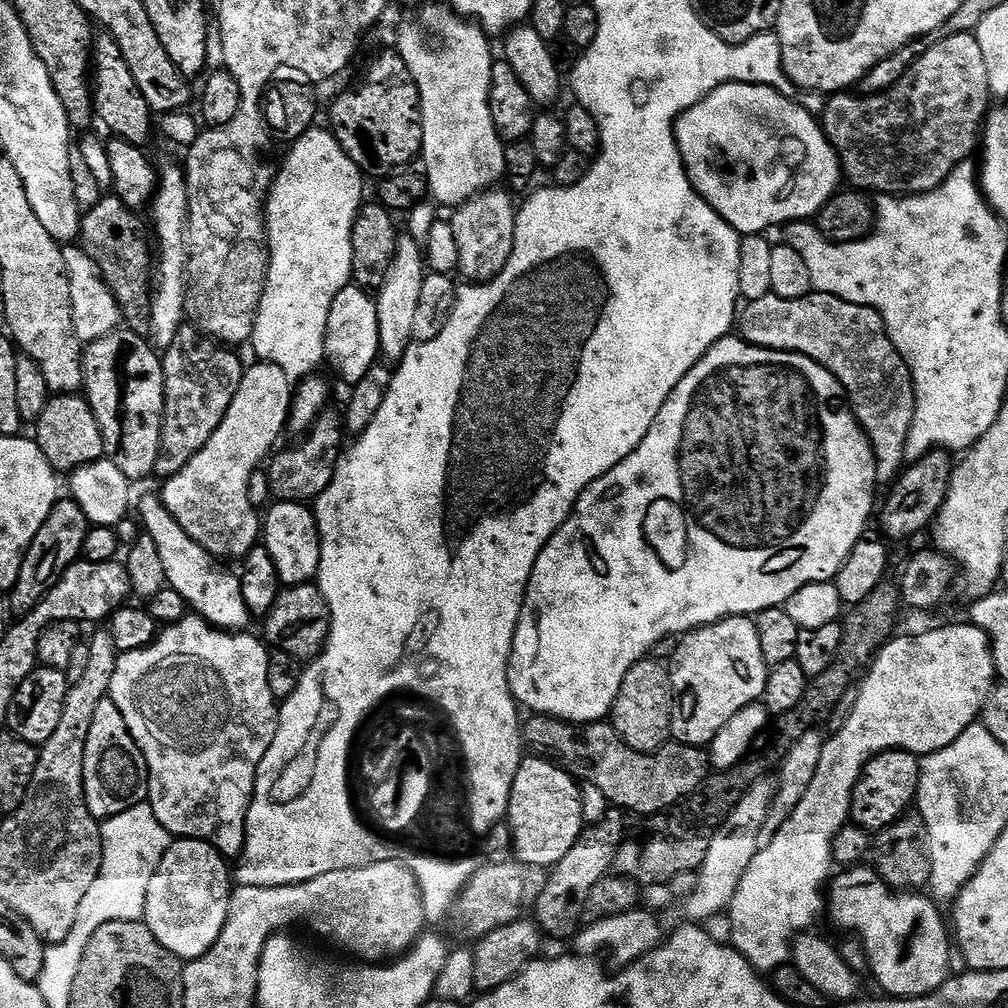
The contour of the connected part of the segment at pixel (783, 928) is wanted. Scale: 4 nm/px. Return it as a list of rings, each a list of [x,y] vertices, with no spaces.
[[[971,622],[948,624],[945,628],[932,628],[917,636],[899,636],[889,640],[873,660],[872,667],[859,685],[860,697],[857,698],[844,729],[834,733],[832,737],[829,735],[824,741],[821,762],[813,784],[786,818],[770,846],[756,853],[754,862],[750,862],[750,870],[746,870],[746,874],[742,876],[742,882],[732,899],[732,906],[726,913],[727,919],[732,919],[731,947],[737,948],[761,974],[772,974],[776,969],[785,967],[793,959],[793,941],[796,937],[815,929],[820,915],[823,912],[825,915],[825,888],[834,876],[832,843],[849,823],[856,784],[868,763],[882,752],[899,750],[912,752],[917,758],[923,758],[950,746],[950,742],[958,739],[971,724],[977,723],[988,697],[994,691],[998,675],[992,641],[978,625]]]

